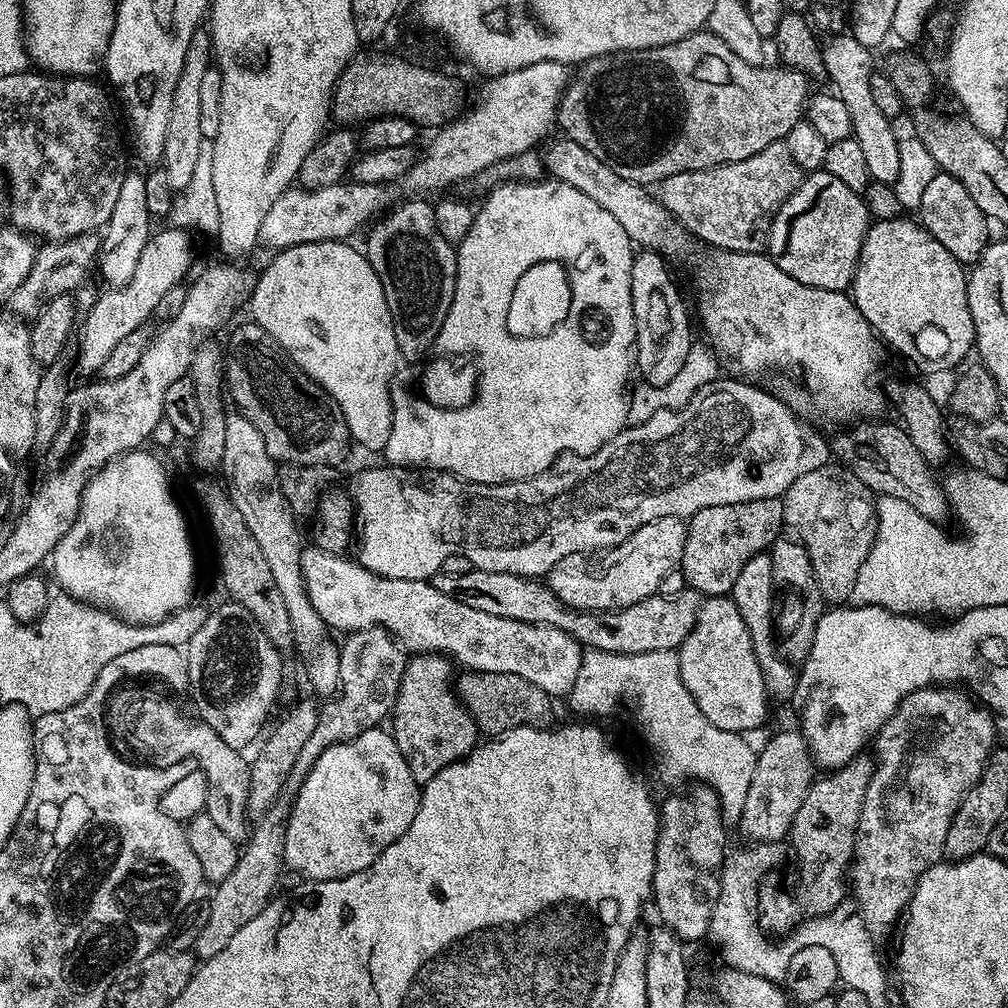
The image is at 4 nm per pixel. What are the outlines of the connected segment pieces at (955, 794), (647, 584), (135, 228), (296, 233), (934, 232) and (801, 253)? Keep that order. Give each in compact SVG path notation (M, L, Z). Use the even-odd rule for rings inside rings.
M920 688L917 692L912 692L905 700L902 701L896 707L896 713L891 716L890 719L888 719L882 727L880 727L880 731L876 733L874 737L874 745L876 744L876 756L875 759L878 761L878 763L875 765L873 774L872 774L872 780L870 783L868 783L868 789L864 791L864 801L862 802L862 806L860 807L860 817L858 818L858 822L856 823L856 838L852 842L852 859L850 861L850 880L852 883L852 880L854 883L856 883L856 896L858 899L860 899L860 904L862 907L864 907L863 915L866 917L867 923L869 925L875 926L874 924L886 924L890 920L894 919L897 916L898 913L901 913L905 906L908 903L909 896L912 895L913 887L917 880L920 879L920 875L926 871L929 866L932 864L939 864L941 863L942 857L944 856L944 843L946 842L946 830L950 828L950 822L952 821L952 818L954 814L956 813L956 810L958 806L960 805L961 801L964 800L964 796L968 792L969 788L972 788L973 785L977 783L977 781L980 778L980 774L982 771L982 765L987 761L988 757L992 754L994 750L994 745L997 743L996 740L996 728L994 725L992 725L993 717L989 715L987 711L983 707L977 706L975 703L970 704L964 697L958 696L956 693L957 691L954 690L931 690L927 688Z
M671 516L650 522L626 542L615 544L613 548L607 549L603 554L593 558L591 555L579 552L562 558L562 562L546 573L546 583L553 592L559 596L565 608L574 608L578 612L610 612L613 608L625 608L634 606L634 602L642 602L647 596L655 596L661 591L660 583L671 574L680 563L680 555L684 549L684 534L686 524L681 517Z
M125 175L122 191L118 193L118 202L114 202L114 214L110 214L107 224L100 236L100 250L98 253L98 272L109 284L109 289L124 289L137 269L138 258L142 255L150 237L148 230L148 216L150 217L150 197L146 194L148 180L145 177Z
M351 182L315 189L298 189L285 191L267 210L259 227L258 242L262 246L264 244L271 250L283 250L316 241L349 239L350 234L362 225L365 227L373 219L372 214L376 210L381 192L375 187Z
M937 171L936 176L930 179L926 190L922 193L921 204L918 209L919 223L938 242L950 252L955 260L968 266L980 257L990 243L988 237L989 221L974 198L970 198L970 190L958 182L949 172Z
M832 178L827 182L829 184L822 185L801 212L798 205L789 203L788 213L775 217L775 226L777 224L784 232L792 232L784 253L777 255L775 262L778 270L790 274L790 278L800 284L843 292L851 289L860 251L870 236L869 208L863 195L852 193L840 180Z

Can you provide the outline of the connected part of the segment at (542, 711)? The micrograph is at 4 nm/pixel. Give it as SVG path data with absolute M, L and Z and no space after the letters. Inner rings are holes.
M501 672L463 673L465 676L458 680L458 695L464 701L464 707L477 724L479 731L492 732L488 734L503 734L516 728L538 728L553 723L553 697L543 692L538 686L526 682L518 675L502 674Z

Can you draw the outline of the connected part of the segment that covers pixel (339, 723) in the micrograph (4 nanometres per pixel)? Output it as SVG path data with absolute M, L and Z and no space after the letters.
M363 628L357 632L347 633L338 648L340 658L340 686L338 691L325 704L319 705L318 726L314 726L314 734L302 745L297 760L294 762L292 775L278 794L275 804L271 804L259 817L260 820L251 825L248 839L243 845L238 862L226 878L215 885L216 888L208 900L210 918L206 918L206 926L198 933L195 955L201 961L214 958L218 950L226 950L226 942L250 922L250 918L258 918L262 910L272 901L277 891L276 883L280 880L280 868L284 863L284 826L292 813L292 802L296 792L304 783L306 774L310 772L316 759L332 744L341 744L347 740L358 738L371 728L379 728L389 719L392 702L396 698L400 679L404 673L406 656L396 649L397 641L384 628Z

